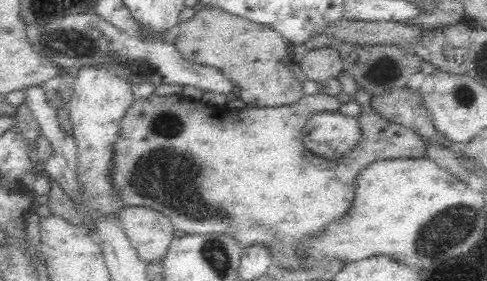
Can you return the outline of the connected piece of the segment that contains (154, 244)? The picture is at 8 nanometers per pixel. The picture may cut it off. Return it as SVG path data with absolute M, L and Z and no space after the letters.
M149 205L127 206L122 211L120 225L146 263L160 263L175 239L173 221Z

